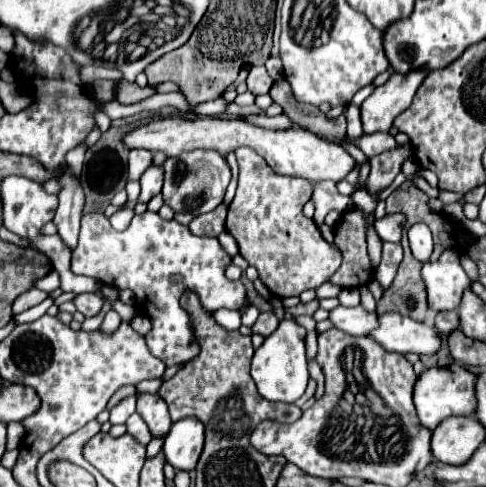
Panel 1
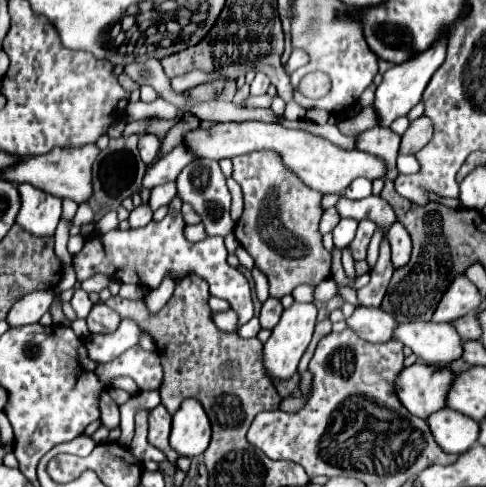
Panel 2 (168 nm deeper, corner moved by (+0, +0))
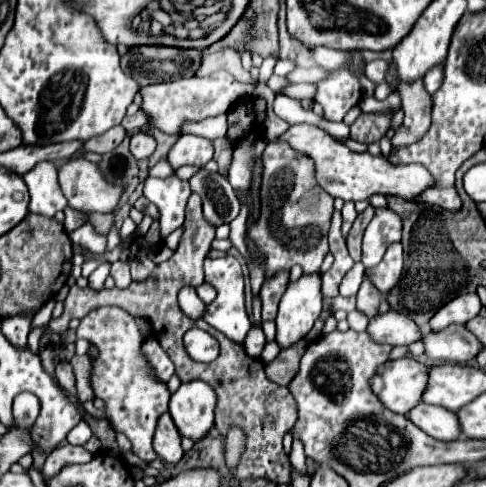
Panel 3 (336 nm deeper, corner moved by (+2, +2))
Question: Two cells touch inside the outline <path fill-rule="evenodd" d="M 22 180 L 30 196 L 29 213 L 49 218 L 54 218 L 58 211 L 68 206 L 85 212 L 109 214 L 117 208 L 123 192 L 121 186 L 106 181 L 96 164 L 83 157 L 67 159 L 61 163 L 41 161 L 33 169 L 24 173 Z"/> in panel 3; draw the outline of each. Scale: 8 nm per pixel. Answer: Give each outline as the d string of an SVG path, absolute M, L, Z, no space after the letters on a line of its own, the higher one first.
M83 157L58 163L57 179L68 206L76 210L109 214L121 200L123 188L106 181L97 165Z
M41 161L22 175L30 196L29 213L54 218L58 211L68 207L68 200L59 189L57 166L55 162Z

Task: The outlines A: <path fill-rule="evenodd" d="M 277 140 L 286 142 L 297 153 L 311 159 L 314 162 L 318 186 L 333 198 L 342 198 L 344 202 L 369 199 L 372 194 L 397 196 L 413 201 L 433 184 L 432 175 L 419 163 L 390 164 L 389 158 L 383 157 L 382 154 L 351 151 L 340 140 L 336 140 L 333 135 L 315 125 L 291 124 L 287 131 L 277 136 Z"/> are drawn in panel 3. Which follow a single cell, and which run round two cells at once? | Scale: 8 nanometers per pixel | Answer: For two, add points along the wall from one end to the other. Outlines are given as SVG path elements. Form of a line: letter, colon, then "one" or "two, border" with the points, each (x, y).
A: one

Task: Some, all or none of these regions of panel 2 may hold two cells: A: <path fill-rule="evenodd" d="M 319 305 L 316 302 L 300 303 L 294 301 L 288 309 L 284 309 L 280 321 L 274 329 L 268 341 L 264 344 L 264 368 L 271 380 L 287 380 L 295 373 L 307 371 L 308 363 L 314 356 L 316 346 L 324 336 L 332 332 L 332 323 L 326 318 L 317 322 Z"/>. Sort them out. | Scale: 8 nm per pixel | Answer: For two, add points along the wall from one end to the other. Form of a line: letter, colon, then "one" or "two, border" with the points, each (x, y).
A: two, border (317, 322), (311, 338), (300, 357), (298, 363), (299, 371)

